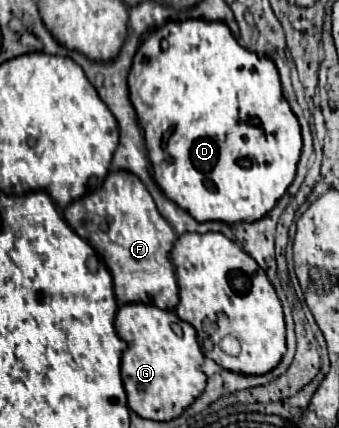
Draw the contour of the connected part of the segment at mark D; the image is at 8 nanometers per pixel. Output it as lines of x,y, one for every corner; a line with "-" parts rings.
186,20
186,22
168,22
160,28
156,28
154,32
148,34
148,38
142,42
142,46
138,48
136,56
134,56
134,64
128,76
128,84
130,84
130,100
136,108
138,114
138,122
144,130
144,138
146,138
146,146
148,146
148,158
152,164
152,172
154,172
154,180
158,182
158,186
162,188
162,192
176,202
178,206
182,206
182,210
186,210
192,218
196,218
198,222
210,222
210,220
220,220
226,224
234,224
234,222
256,222
258,218
264,218
276,204
278,200
286,194
290,182
294,180
296,174
296,164
300,158
300,150
302,150
302,136
300,136
300,124
294,116
294,112
290,110
284,94
282,94
282,86
280,86
280,76
278,70
274,66
274,62
266,56
258,56
246,48
242,48
230,28
224,22
206,22
206,20

